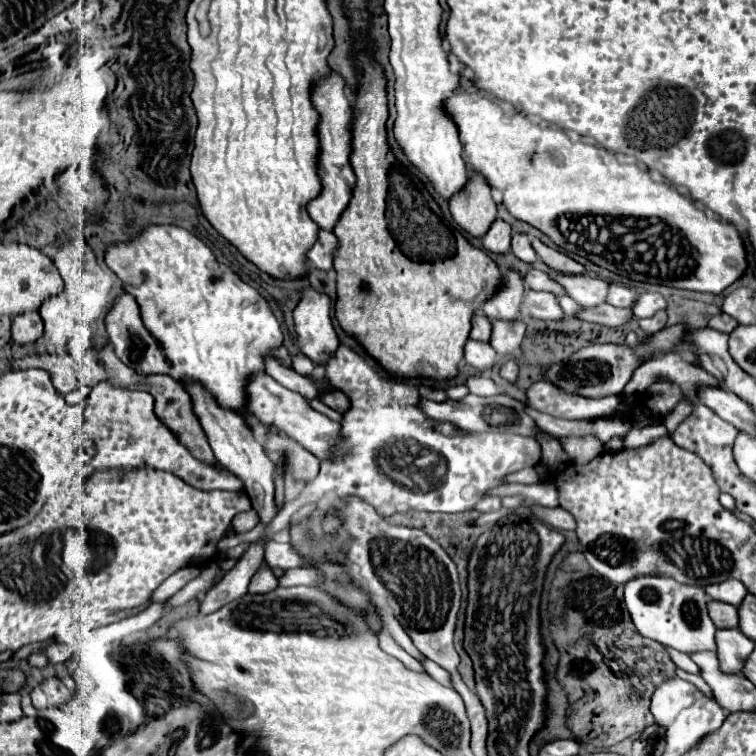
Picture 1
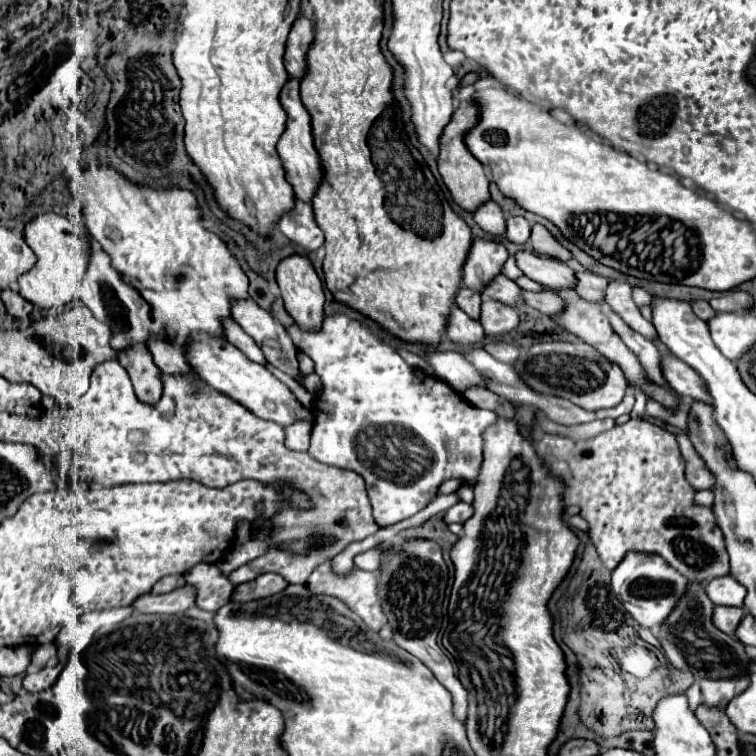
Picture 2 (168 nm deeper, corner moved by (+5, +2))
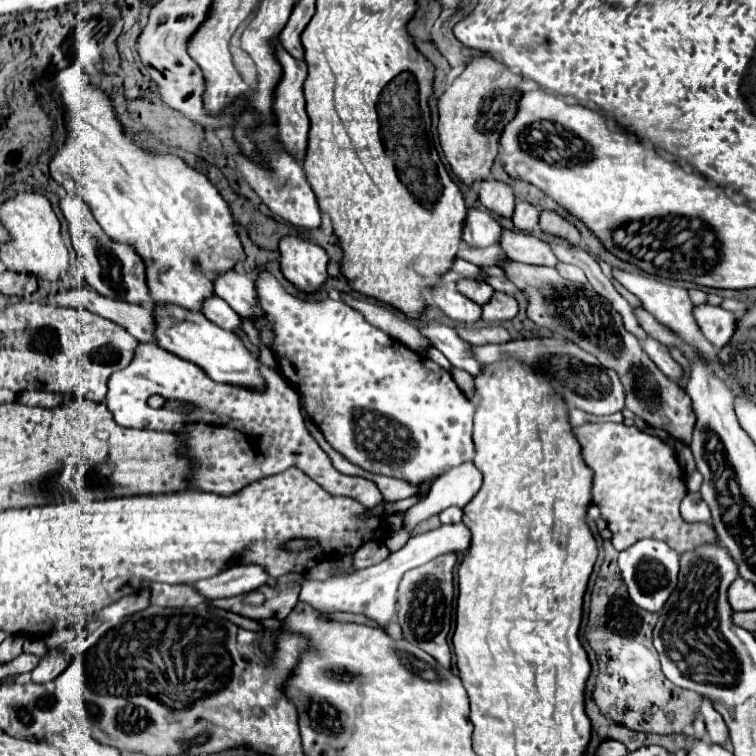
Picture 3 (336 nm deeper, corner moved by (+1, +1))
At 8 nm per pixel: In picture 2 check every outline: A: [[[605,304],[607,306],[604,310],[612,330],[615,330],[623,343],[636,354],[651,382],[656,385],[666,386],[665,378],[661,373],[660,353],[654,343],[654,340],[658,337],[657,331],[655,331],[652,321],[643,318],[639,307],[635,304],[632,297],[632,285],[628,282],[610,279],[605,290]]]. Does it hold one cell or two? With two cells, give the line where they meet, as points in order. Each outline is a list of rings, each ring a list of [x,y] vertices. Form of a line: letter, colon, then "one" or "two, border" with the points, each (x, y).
A: two, border (607, 306), (610, 306), (633, 329), (653, 341)

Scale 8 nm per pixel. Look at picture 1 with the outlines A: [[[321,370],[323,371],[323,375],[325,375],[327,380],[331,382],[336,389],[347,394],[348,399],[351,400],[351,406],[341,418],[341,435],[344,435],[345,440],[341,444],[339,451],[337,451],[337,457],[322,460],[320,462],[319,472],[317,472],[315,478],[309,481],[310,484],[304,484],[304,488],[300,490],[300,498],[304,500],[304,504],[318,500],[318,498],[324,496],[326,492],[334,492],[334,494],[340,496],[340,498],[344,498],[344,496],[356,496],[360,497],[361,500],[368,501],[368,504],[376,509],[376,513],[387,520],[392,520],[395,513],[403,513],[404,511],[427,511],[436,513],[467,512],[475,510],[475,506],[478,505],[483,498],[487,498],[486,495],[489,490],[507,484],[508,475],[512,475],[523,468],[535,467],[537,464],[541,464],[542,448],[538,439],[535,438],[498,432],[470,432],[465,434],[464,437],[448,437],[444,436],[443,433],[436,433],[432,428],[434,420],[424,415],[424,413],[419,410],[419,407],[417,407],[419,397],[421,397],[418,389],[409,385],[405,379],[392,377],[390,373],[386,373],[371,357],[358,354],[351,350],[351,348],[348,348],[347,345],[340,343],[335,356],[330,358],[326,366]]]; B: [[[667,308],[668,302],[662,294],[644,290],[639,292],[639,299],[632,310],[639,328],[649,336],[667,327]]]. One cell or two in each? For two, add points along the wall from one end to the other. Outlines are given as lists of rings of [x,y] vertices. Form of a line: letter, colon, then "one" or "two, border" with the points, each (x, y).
A: one
B: two, border (664, 311), (659, 310), (650, 317), (636, 319)

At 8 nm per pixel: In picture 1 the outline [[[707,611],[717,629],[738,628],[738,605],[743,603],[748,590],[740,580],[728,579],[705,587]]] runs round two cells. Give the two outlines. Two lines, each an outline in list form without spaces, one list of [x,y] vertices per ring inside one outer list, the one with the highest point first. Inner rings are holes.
[[[728,579],[717,584],[709,584],[705,587],[708,599],[733,604],[738,606],[743,603],[748,590],[740,580]]]
[[[708,599],[707,611],[717,629],[738,628],[738,607],[716,600]]]

